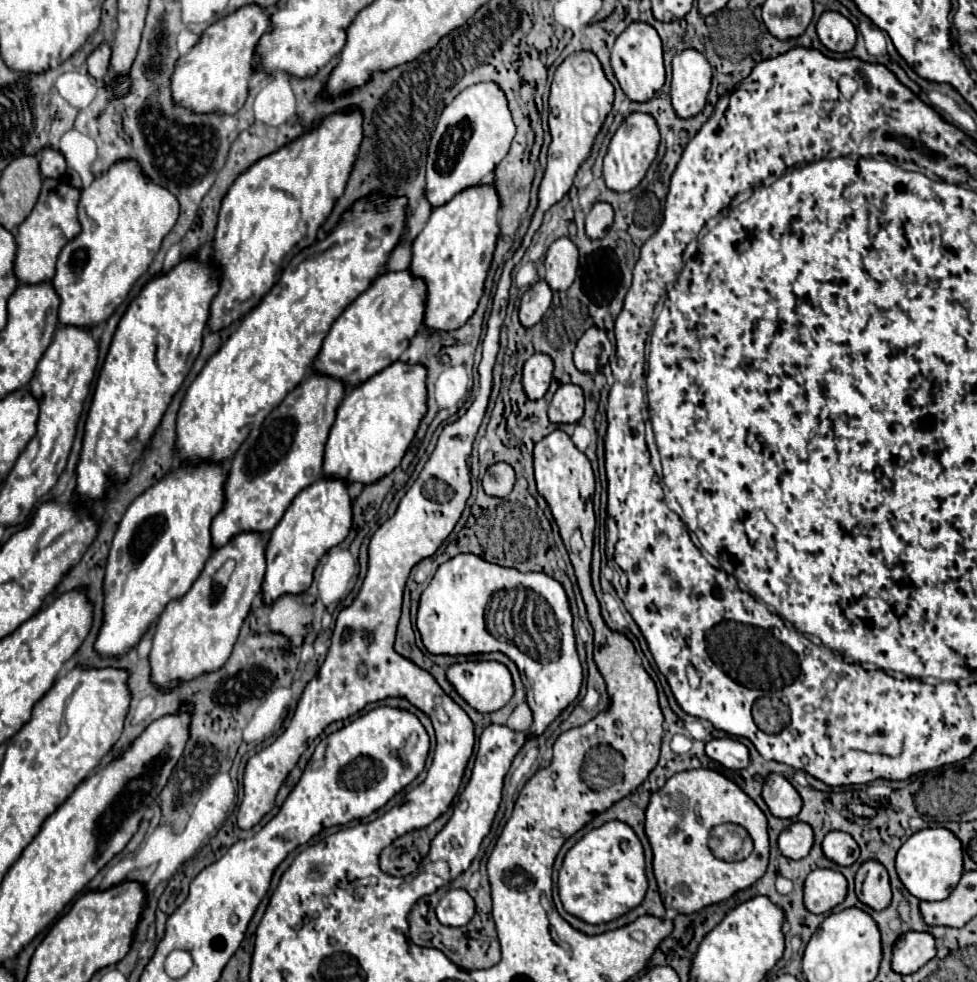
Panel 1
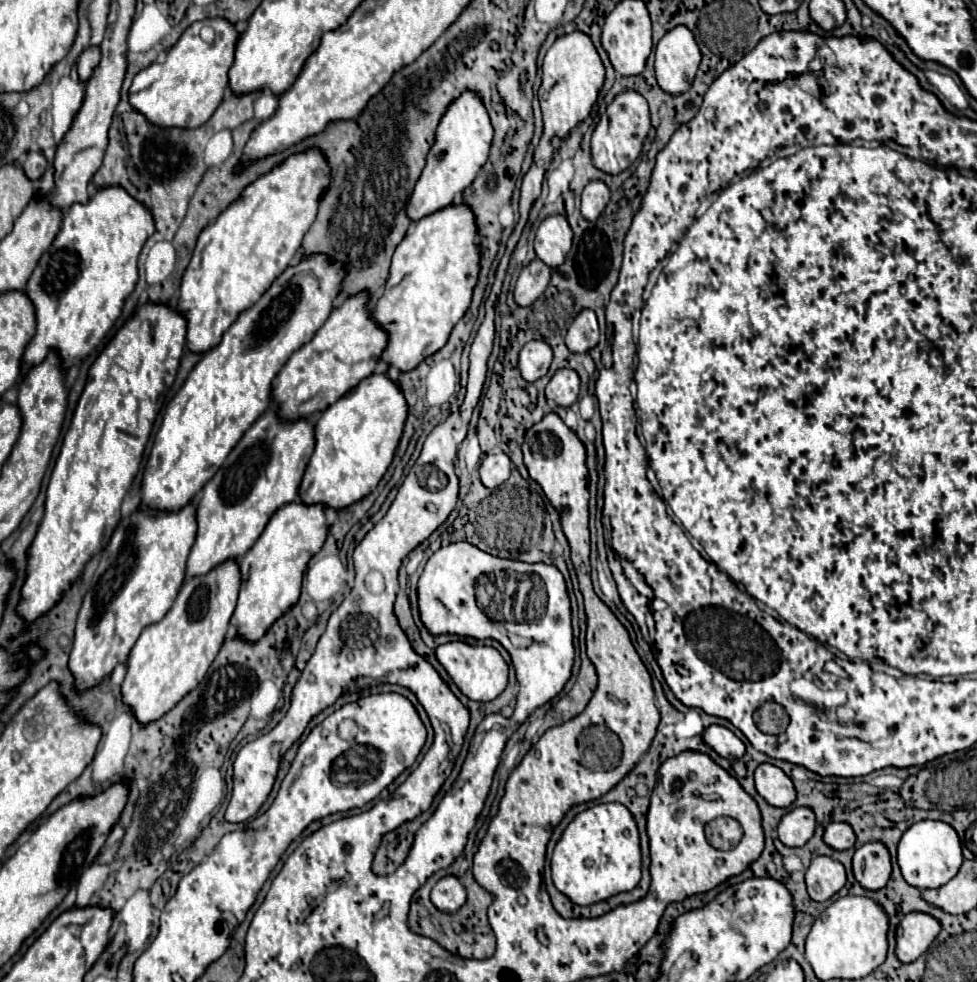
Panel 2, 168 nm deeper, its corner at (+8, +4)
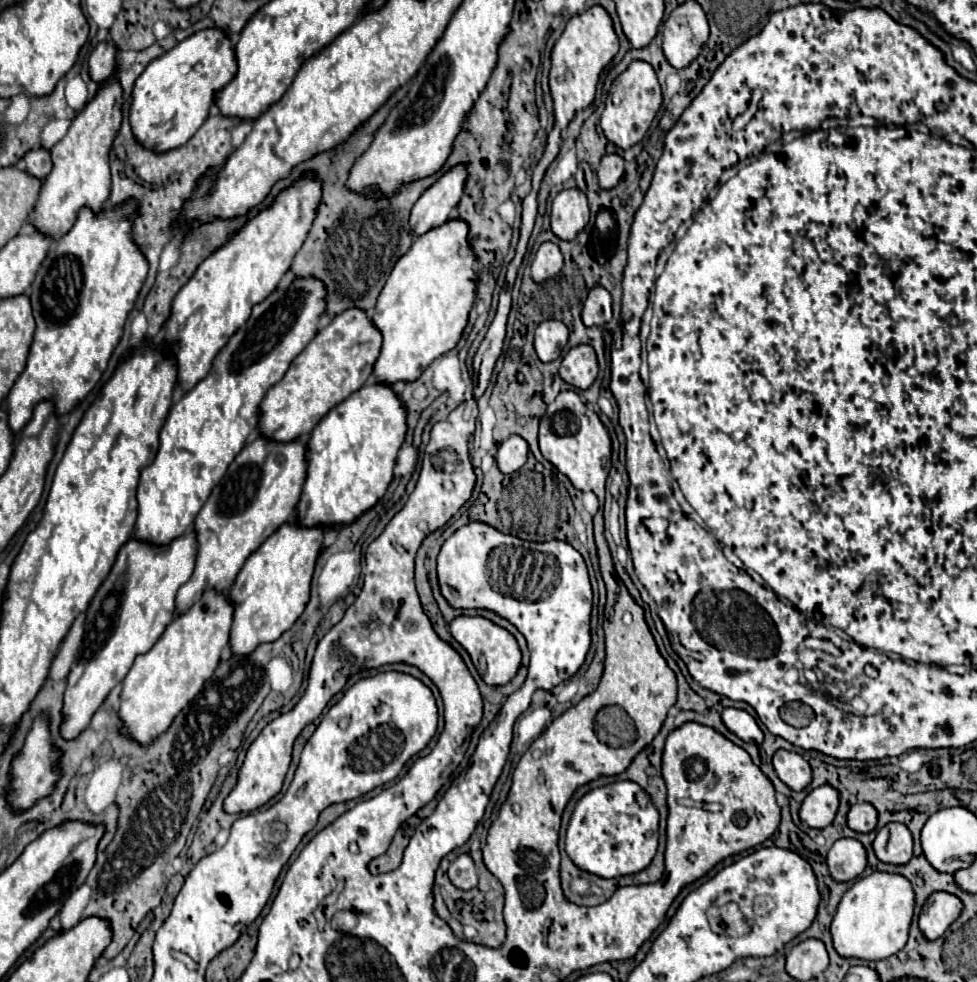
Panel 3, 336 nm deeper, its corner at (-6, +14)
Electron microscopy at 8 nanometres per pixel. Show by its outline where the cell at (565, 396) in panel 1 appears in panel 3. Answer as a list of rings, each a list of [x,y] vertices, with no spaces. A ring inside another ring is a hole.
[[[587,344],[571,348],[561,362],[559,374],[567,384],[571,384],[579,390],[587,390],[593,384],[593,380],[597,378],[595,350]]]

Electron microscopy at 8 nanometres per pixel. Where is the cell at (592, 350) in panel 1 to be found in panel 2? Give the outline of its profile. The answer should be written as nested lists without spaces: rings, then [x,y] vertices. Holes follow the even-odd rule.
[[[581,310],[567,330],[565,344],[571,352],[589,352],[599,342],[599,324],[593,310]]]

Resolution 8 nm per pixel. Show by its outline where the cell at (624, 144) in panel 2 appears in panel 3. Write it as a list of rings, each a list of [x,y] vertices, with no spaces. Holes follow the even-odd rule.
[[[631,62],[631,66],[611,86],[605,112],[601,116],[601,128],[605,132],[605,138],[617,148],[629,150],[631,146],[643,140],[661,108],[661,102],[661,86],[657,82],[653,68],[647,62]]]

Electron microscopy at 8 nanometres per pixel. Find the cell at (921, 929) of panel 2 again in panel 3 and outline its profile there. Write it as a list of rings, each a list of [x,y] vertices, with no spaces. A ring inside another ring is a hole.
[[[935,892],[923,904],[919,914],[919,930],[927,940],[937,940],[961,914],[961,900],[947,892]]]

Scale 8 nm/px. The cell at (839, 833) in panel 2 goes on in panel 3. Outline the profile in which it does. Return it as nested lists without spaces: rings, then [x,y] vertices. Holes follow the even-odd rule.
[[[855,804],[847,814],[847,826],[853,832],[871,832],[877,826],[877,810],[871,804]]]

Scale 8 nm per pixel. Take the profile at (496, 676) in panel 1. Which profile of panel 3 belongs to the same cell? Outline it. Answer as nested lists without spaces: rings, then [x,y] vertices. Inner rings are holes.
[[[459,616],[449,624],[449,632],[469,652],[469,656],[485,684],[503,686],[517,674],[519,664],[521,664],[521,650],[517,646],[517,640],[513,638],[513,634],[509,634],[505,628],[489,622],[483,616]]]

